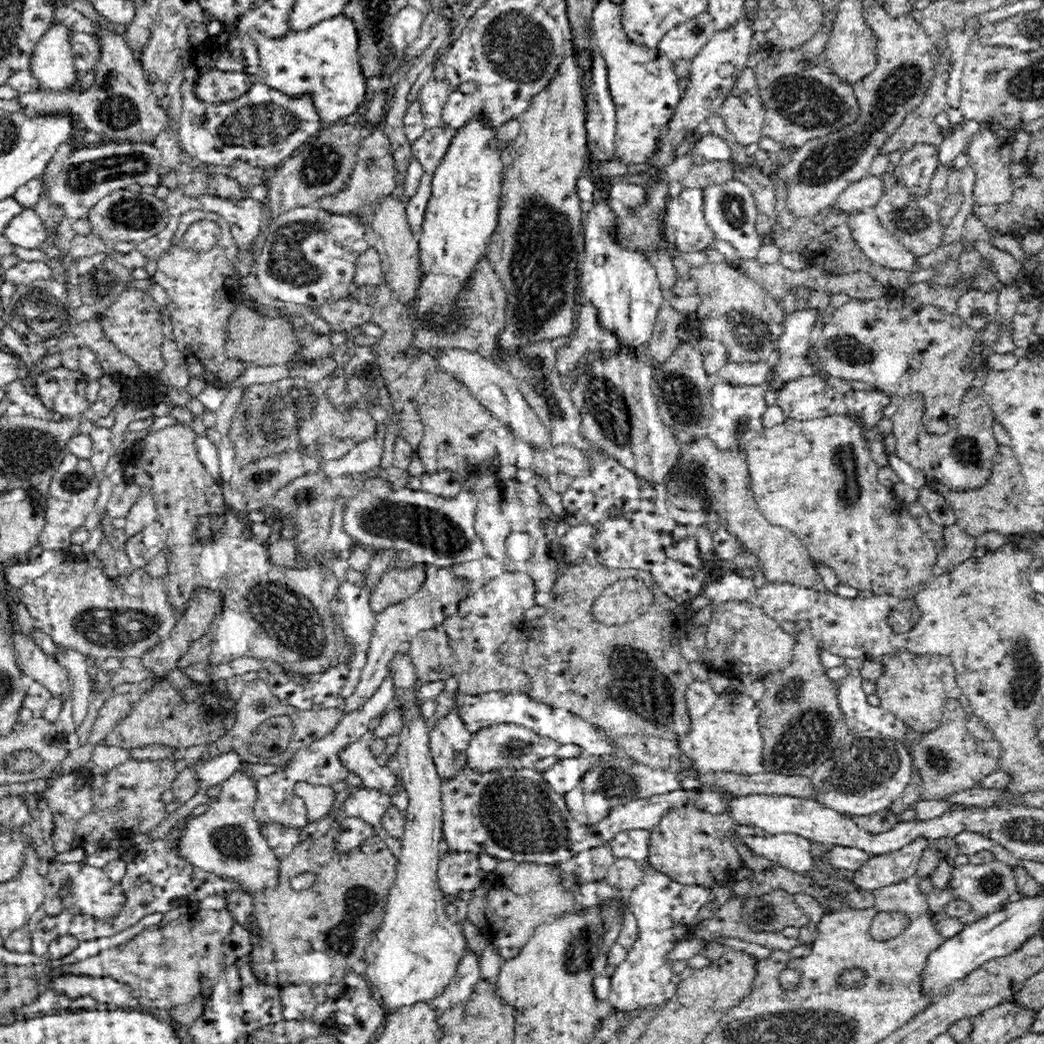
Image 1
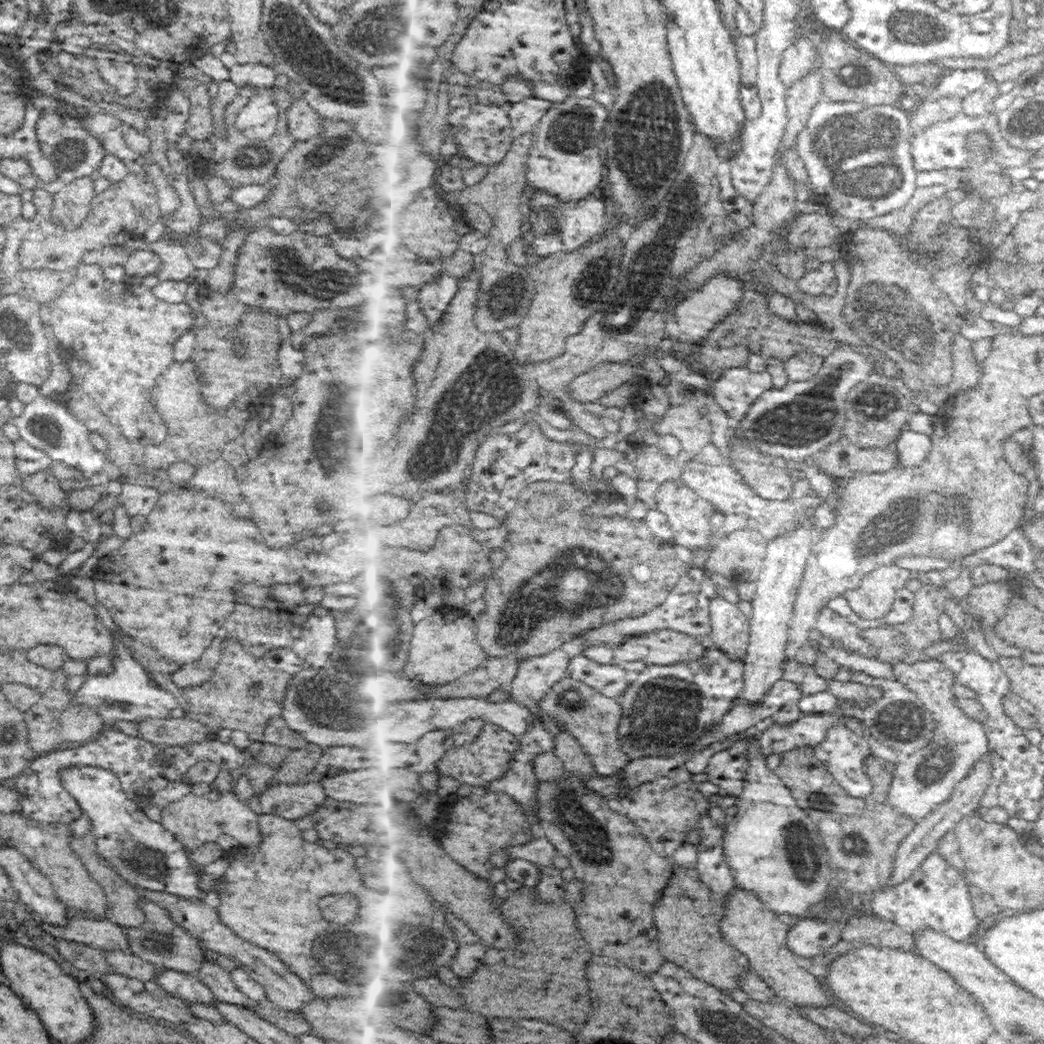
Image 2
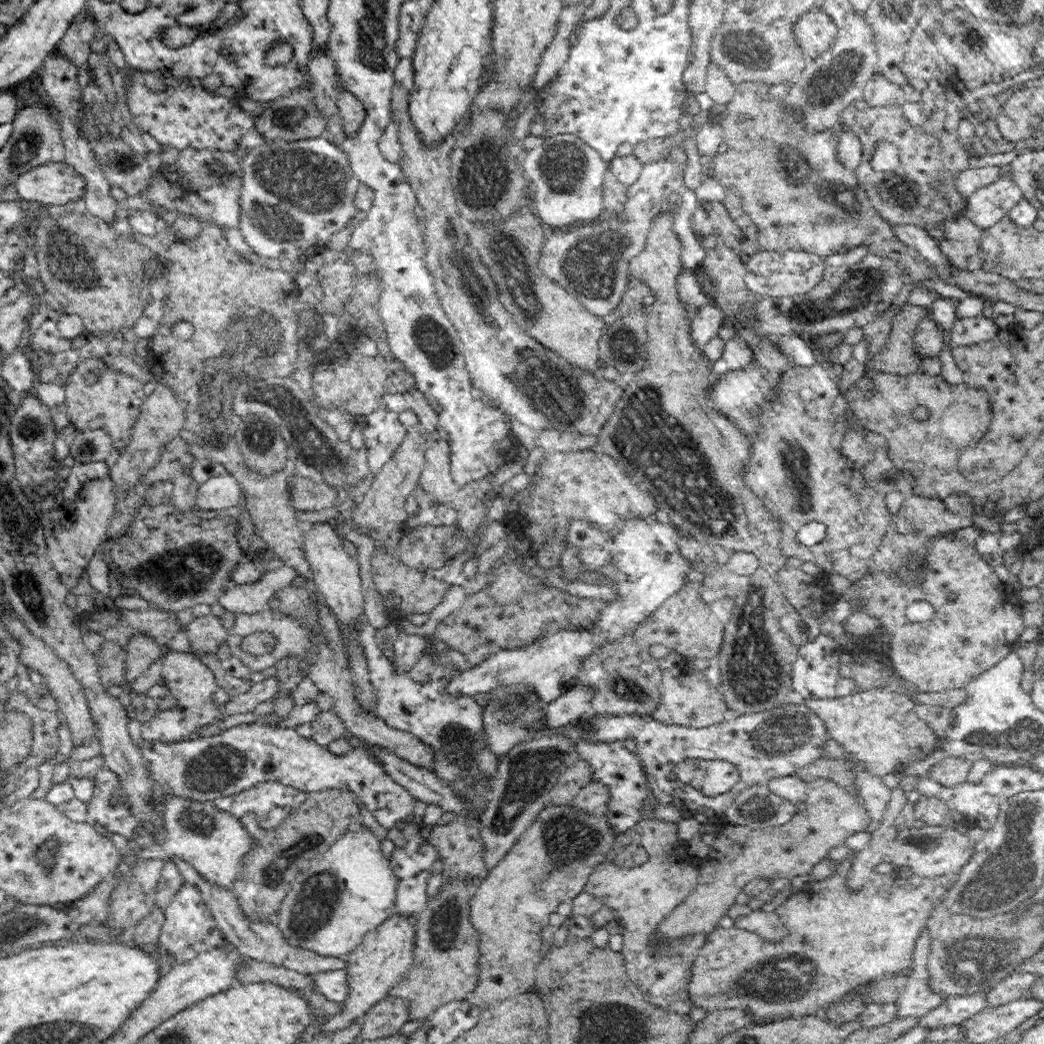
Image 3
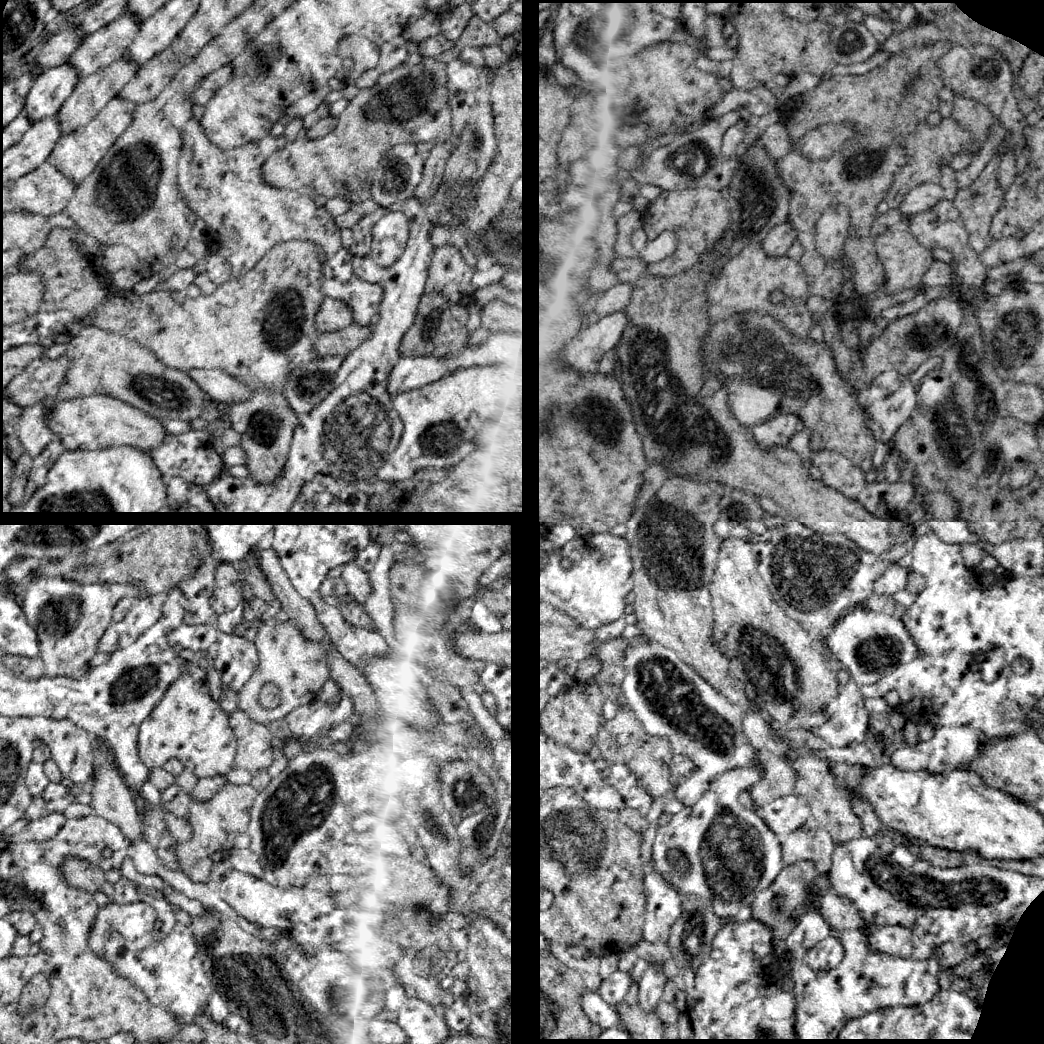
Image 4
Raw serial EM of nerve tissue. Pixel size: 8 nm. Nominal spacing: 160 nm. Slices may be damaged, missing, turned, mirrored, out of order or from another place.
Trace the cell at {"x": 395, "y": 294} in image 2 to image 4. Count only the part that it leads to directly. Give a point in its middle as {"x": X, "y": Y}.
{"x": 777, "y": 431}

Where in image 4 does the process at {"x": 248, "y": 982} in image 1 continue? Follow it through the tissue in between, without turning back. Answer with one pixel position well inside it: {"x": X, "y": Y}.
{"x": 1, "y": 621}

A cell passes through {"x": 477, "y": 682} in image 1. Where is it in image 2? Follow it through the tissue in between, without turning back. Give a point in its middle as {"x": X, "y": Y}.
{"x": 688, "y": 515}

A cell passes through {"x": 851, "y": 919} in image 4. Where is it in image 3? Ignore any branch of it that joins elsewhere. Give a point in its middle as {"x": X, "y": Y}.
{"x": 324, "y": 88}

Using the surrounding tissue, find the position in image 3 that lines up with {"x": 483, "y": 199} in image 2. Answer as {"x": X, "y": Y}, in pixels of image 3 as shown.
{"x": 654, "y": 247}

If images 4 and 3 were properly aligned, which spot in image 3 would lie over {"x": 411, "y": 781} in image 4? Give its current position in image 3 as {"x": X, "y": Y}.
{"x": 242, "y": 476}

